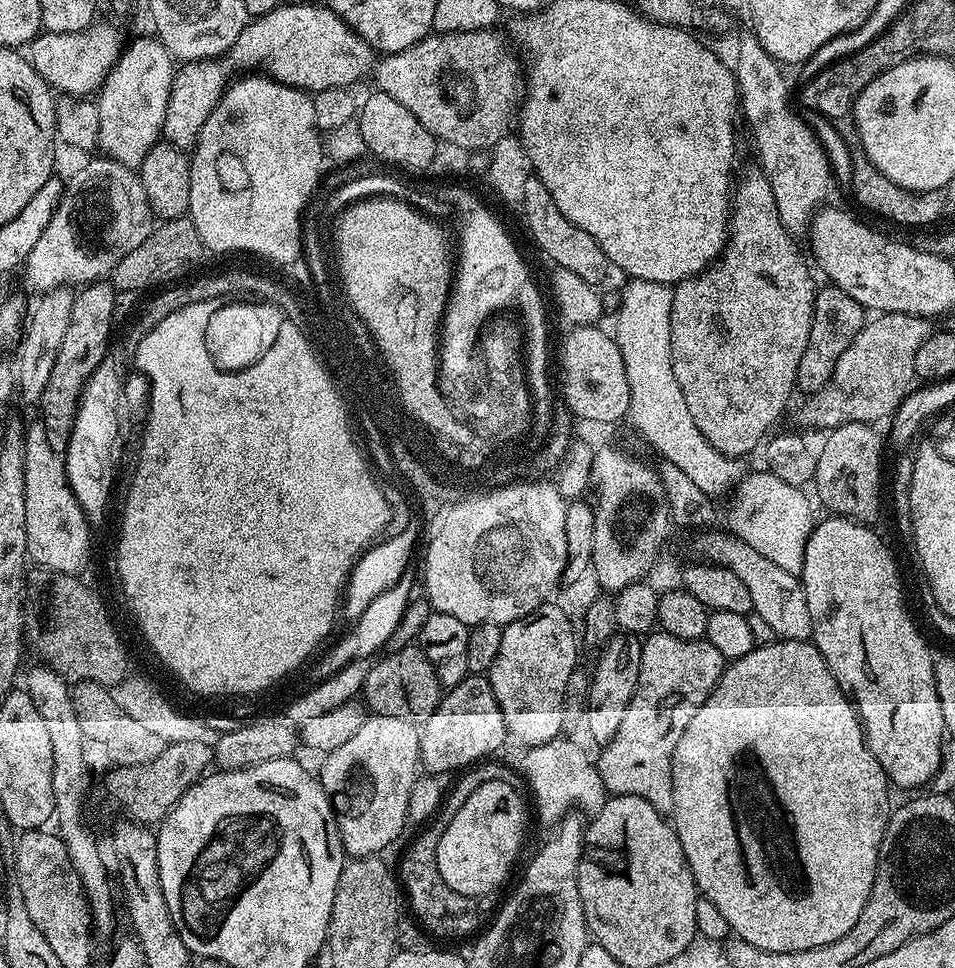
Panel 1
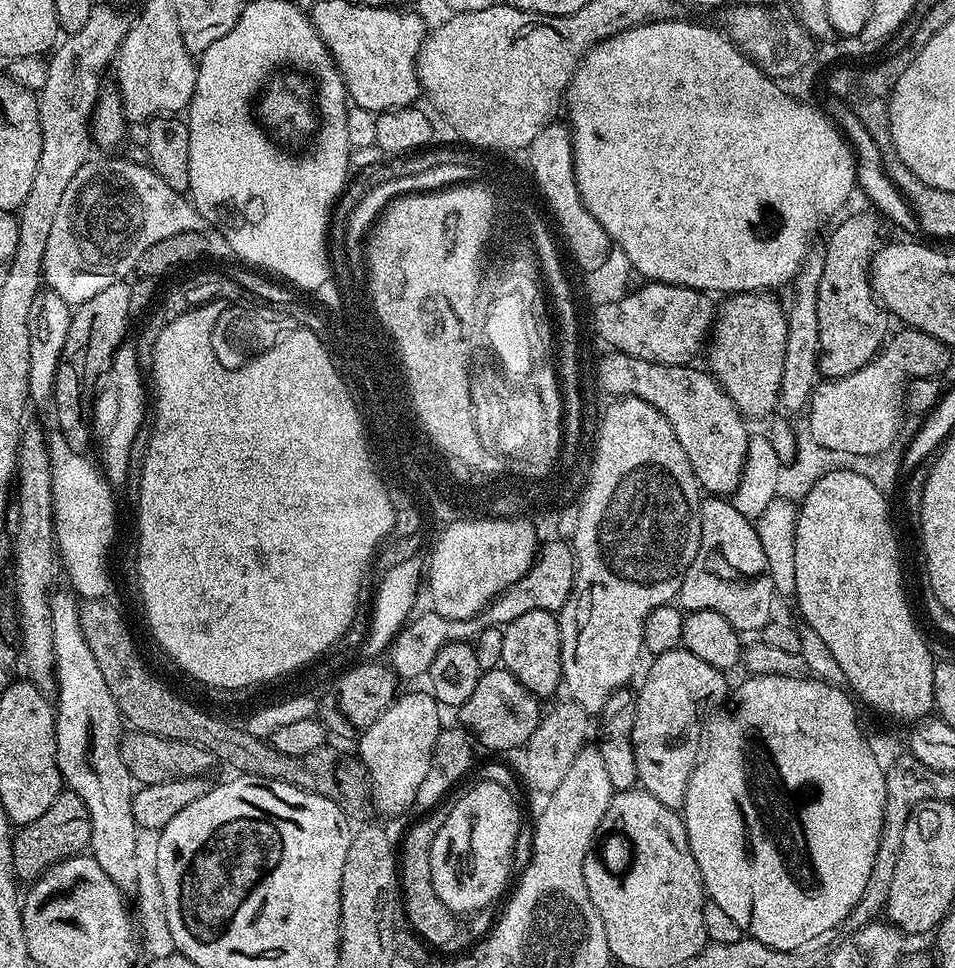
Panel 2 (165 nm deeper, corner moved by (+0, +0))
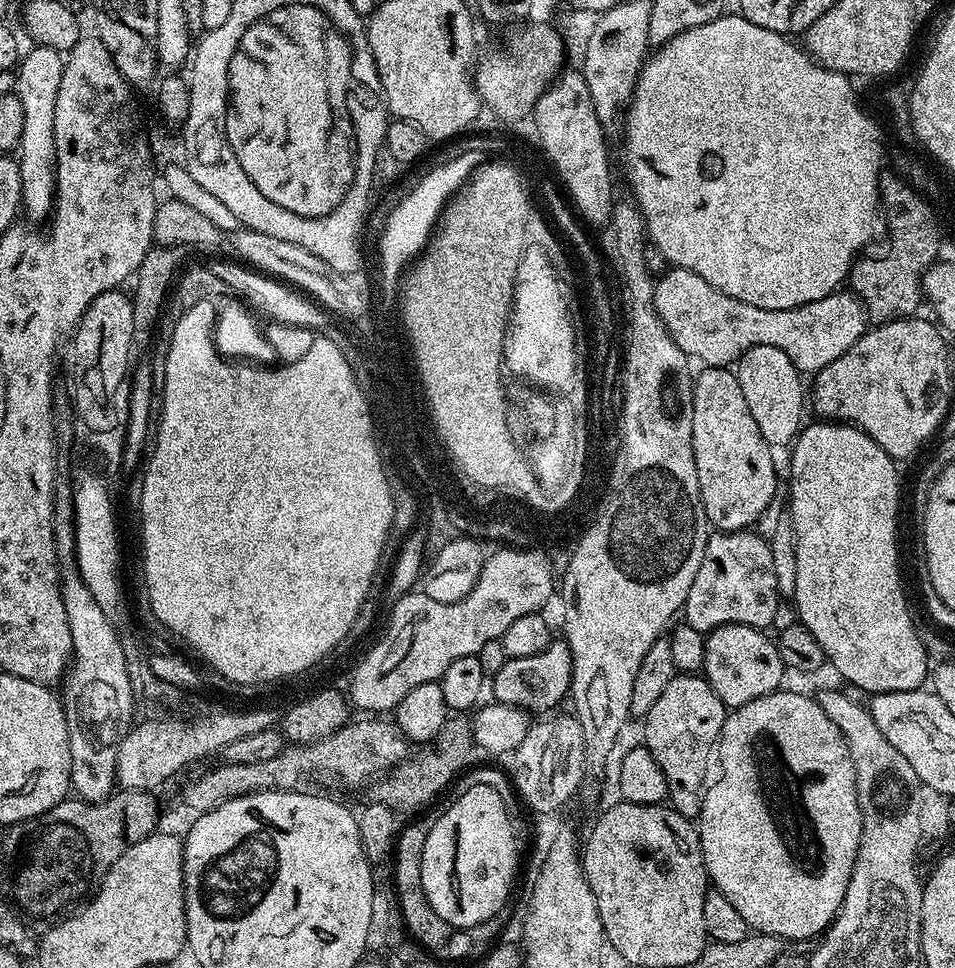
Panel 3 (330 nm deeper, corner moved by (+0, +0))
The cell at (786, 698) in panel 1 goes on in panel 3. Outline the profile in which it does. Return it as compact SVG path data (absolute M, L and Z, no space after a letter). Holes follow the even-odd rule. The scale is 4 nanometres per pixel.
M777 690L762 698L754 698L754 702L746 702L746 706L731 709L725 715L720 738L714 748L716 759L718 758L722 766L722 776L705 789L698 817L698 831L711 887L717 888L722 894L726 894L726 898L730 898L738 914L746 918L748 927L753 933L780 936L787 942L811 941L812 936L819 937L827 929L846 898L846 886L850 886L850 874L854 870L860 845L862 814L858 802L854 762L850 758L848 744L842 738L838 726L830 722L826 710L822 710L822 706L818 706L818 702L811 695L803 696L800 692L784 691Z

